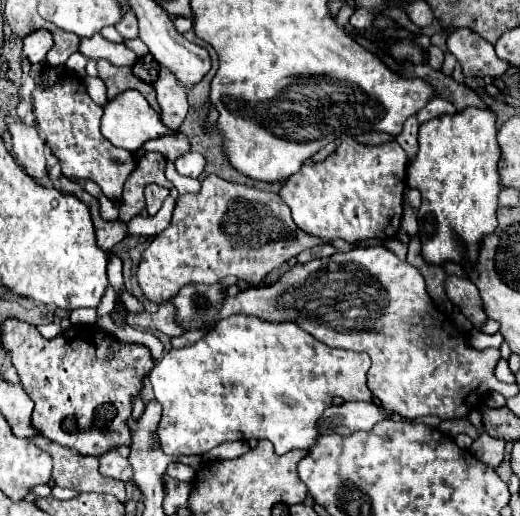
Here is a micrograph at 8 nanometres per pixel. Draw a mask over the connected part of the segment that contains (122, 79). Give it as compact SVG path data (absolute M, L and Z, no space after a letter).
M97 60L97 72L99 72L99 78L107 86L107 100L113 100L115 96L119 96L125 90L137 90L137 92L141 92L151 102L151 108L157 114L161 114L159 104L155 100L153 86L141 82L139 78L135 78L135 74L133 74L131 68L117 68L117 66L109 64L107 60Z

